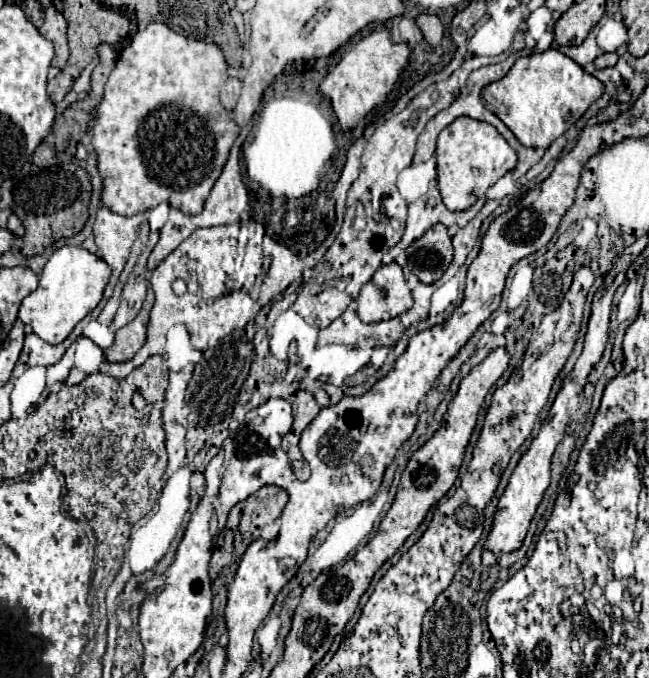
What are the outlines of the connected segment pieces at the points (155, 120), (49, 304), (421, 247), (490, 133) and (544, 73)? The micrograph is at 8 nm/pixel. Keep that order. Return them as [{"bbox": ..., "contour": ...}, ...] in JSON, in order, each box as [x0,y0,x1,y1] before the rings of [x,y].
[{"bbox":[92,22,240,216],"contour":[[[160,22],[148,24],[134,36],[130,46],[122,50],[104,86],[92,136],[98,154],[98,170],[104,178],[102,204],[106,208],[122,216],[134,216],[166,202],[184,214],[200,214],[204,200],[226,164],[230,146],[240,132],[218,100],[220,84],[226,80],[226,60],[216,44],[186,38]]]},{"bbox":[18,246,110,344],"contour":[[[62,246],[56,250],[40,274],[36,292],[28,294],[18,310],[18,320],[34,330],[48,344],[60,344],[70,336],[74,326],[98,306],[110,278],[110,266],[80,246]]]},{"bbox":[406,224,452,284],"contour":[[[434,224],[406,250],[408,266],[422,284],[434,284],[452,262],[452,240],[444,224]]]},{"bbox":[436,116,516,210],"contour":[[[468,116],[456,118],[438,136],[436,148],[438,162],[438,190],[448,210],[468,210],[476,204],[486,190],[500,180],[506,172],[516,168],[516,152],[498,134],[498,130],[488,124]]]},{"bbox":[482,50,604,148],"contour":[[[546,50],[518,58],[510,72],[482,90],[484,106],[494,112],[514,136],[528,148],[548,148],[604,94],[604,84],[586,74],[572,58],[560,50]]]}]

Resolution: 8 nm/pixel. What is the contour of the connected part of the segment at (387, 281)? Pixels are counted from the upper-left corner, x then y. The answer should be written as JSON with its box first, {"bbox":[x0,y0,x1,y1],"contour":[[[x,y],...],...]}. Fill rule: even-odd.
{"bbox":[356,262,412,324],"contour":[[[392,262],[388,266],[380,266],[372,280],[362,286],[360,296],[356,298],[358,318],[366,324],[390,320],[408,312],[412,302],[402,268]]]}

